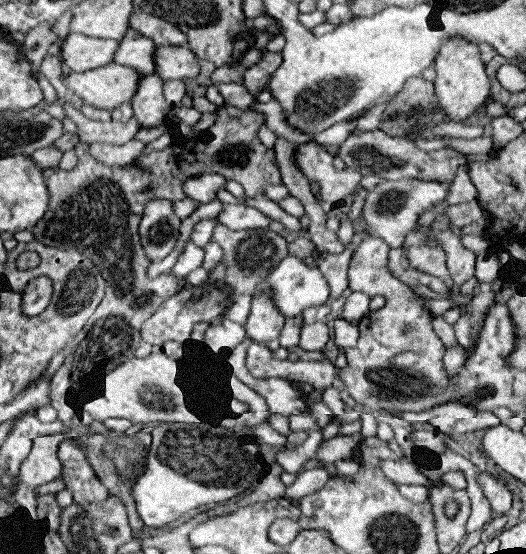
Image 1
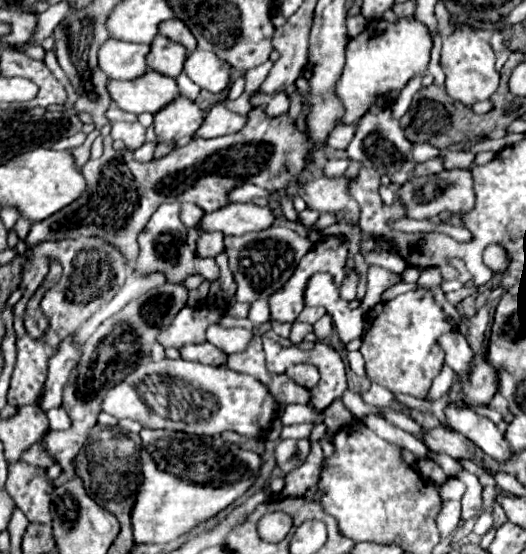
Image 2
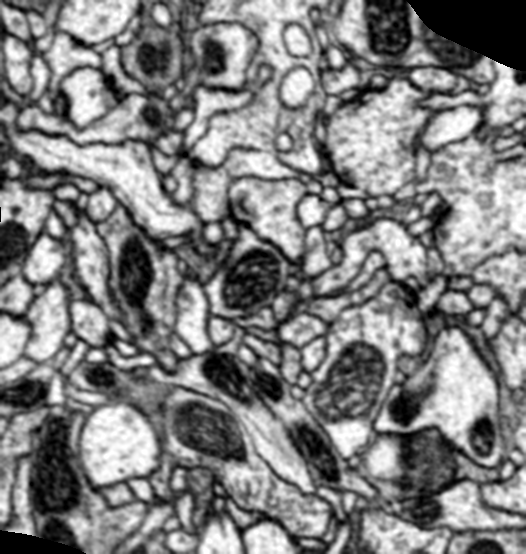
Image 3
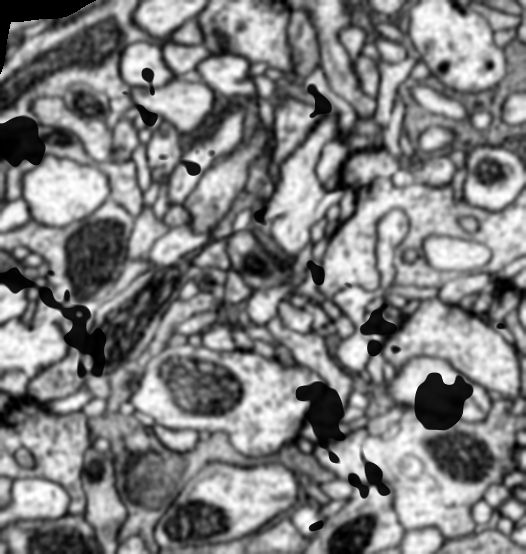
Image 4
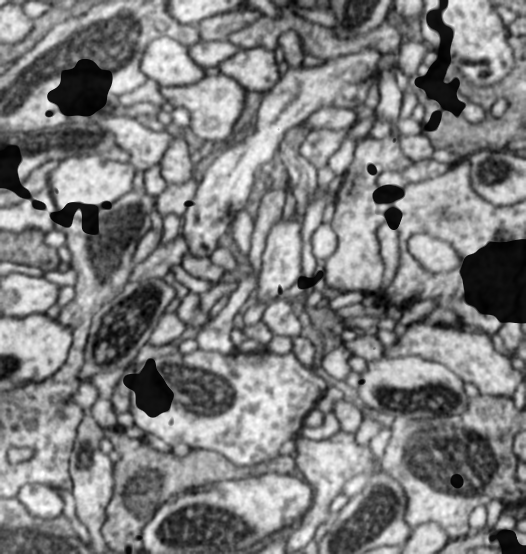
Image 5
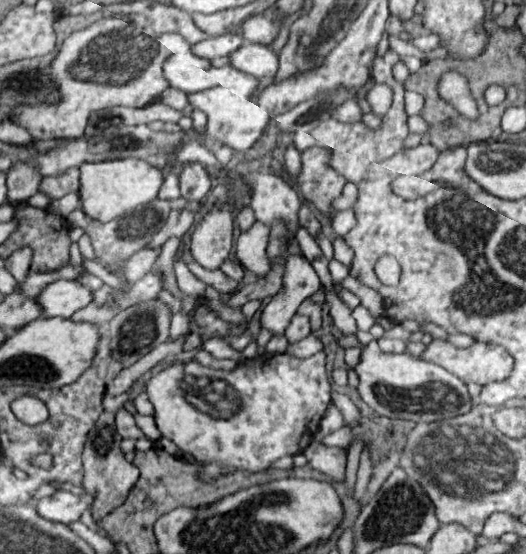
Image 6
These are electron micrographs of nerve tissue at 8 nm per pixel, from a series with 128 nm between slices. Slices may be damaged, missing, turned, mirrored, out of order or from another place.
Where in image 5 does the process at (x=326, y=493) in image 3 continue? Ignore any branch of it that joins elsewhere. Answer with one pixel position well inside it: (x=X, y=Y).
(x=105, y=383)

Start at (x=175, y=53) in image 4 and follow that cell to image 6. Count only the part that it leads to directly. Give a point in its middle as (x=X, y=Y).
(x=221, y=46)

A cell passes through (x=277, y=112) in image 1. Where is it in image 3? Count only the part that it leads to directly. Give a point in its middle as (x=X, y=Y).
(x=160, y=160)

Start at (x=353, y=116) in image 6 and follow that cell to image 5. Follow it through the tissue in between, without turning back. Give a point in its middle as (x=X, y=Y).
(x=325, y=119)

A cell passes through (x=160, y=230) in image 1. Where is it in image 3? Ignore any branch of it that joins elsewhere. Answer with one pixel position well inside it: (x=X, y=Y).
(x=219, y=374)

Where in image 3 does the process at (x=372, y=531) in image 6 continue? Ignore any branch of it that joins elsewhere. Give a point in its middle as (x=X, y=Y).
(x=518, y=347)

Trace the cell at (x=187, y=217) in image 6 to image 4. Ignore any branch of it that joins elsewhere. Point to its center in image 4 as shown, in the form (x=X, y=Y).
(x=230, y=130)

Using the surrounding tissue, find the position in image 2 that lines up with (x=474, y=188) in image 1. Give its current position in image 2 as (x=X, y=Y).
(x=484, y=189)

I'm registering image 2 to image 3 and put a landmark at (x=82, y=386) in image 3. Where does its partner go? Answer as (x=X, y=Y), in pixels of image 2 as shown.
(x=114, y=141)

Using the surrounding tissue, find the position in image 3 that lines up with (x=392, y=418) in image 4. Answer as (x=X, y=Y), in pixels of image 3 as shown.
(x=433, y=199)

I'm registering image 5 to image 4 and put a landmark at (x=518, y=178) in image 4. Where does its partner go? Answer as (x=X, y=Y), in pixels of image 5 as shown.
(x=507, y=182)

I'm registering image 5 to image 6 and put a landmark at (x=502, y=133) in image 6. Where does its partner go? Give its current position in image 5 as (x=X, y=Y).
(x=513, y=139)

